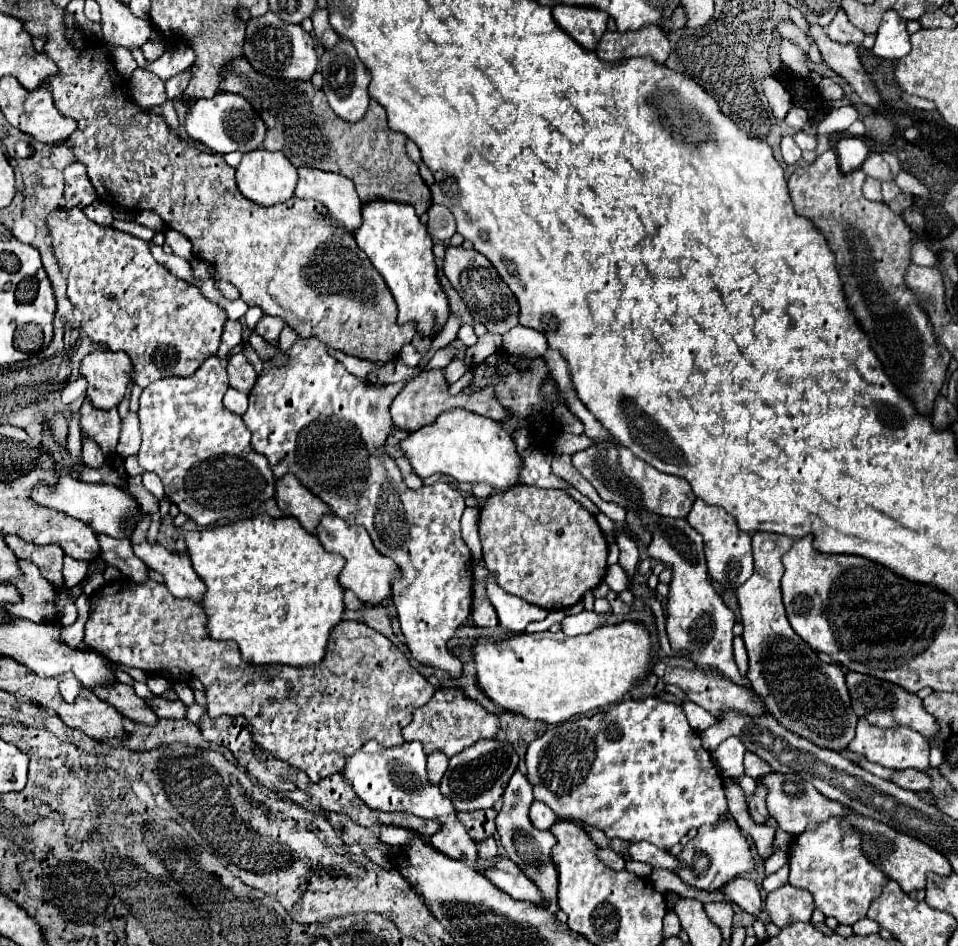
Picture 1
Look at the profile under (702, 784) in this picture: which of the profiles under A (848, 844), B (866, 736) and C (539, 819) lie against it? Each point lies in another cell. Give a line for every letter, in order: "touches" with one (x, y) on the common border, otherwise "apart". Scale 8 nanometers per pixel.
A: apart
B: apart
C: touches (547, 805)

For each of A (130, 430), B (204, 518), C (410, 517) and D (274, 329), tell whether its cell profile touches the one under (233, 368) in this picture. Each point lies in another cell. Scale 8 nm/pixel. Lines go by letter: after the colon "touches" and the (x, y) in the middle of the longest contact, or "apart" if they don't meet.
A: apart
B: touches (226, 370)
C: touches (253, 384)
D: apart

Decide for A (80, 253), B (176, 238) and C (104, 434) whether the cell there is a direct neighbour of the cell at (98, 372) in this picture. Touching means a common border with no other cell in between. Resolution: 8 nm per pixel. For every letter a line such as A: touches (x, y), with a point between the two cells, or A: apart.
A: touches (126, 354)
B: apart
C: touches (99, 408)

